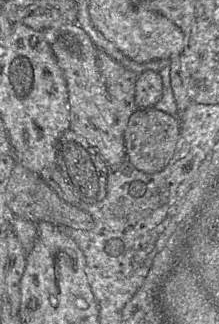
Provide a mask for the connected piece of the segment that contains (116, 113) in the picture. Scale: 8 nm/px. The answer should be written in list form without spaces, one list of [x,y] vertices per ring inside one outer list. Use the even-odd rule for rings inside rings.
[[[77,23],[51,26],[43,30],[54,57],[63,72],[68,91],[69,129],[86,139],[106,165],[117,168],[125,160],[123,134],[130,116],[138,109],[135,104],[135,80],[138,75],[125,69],[103,51],[96,48],[87,33]]]

